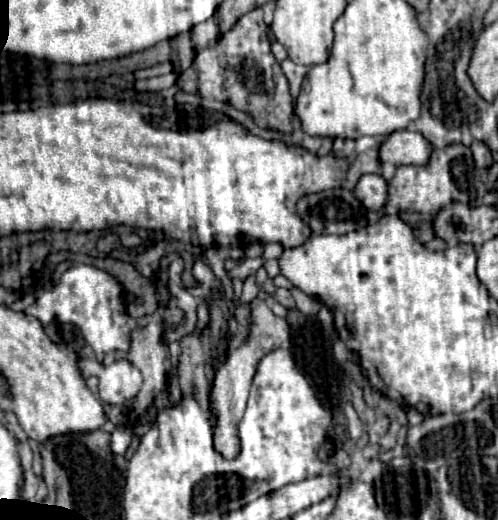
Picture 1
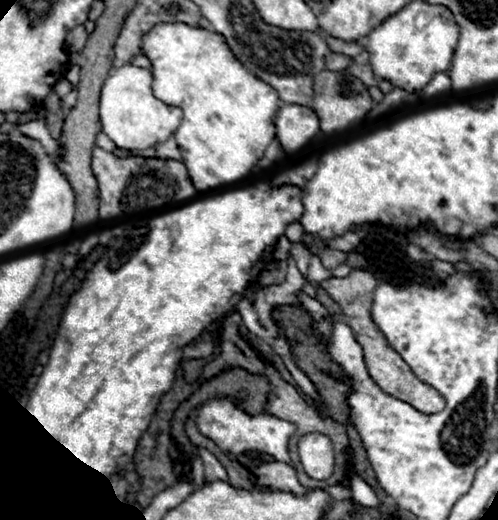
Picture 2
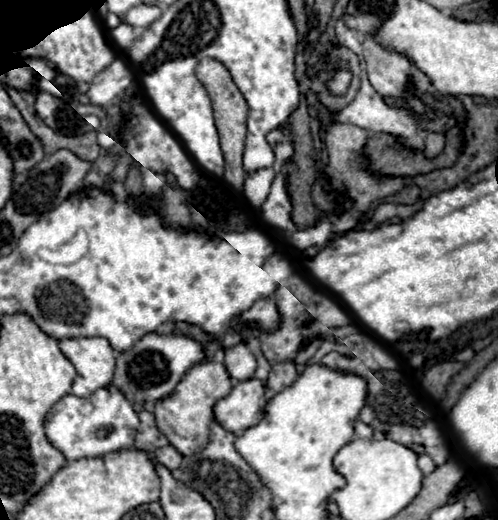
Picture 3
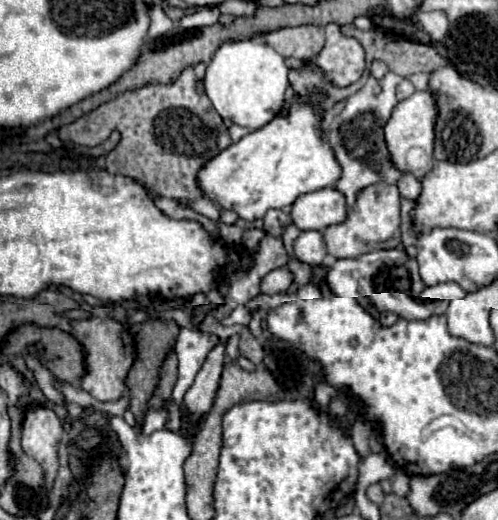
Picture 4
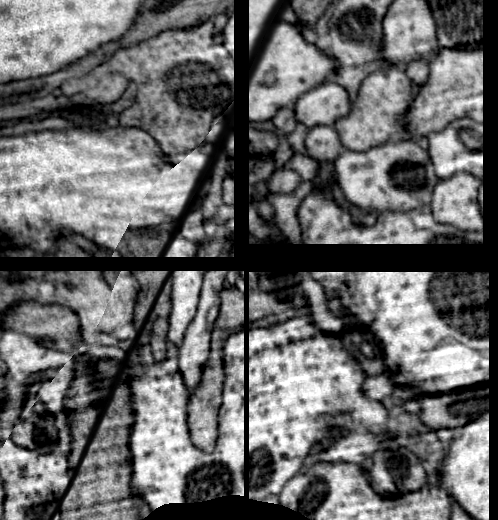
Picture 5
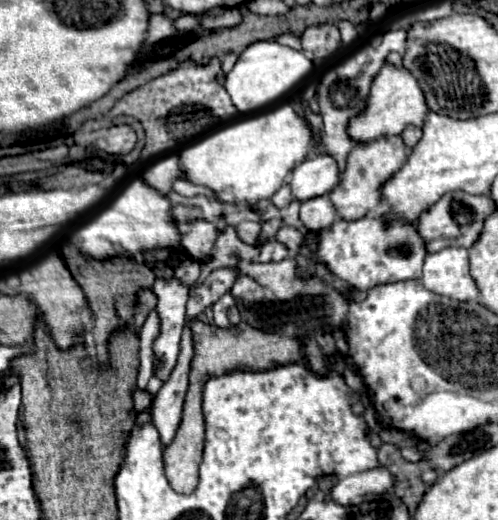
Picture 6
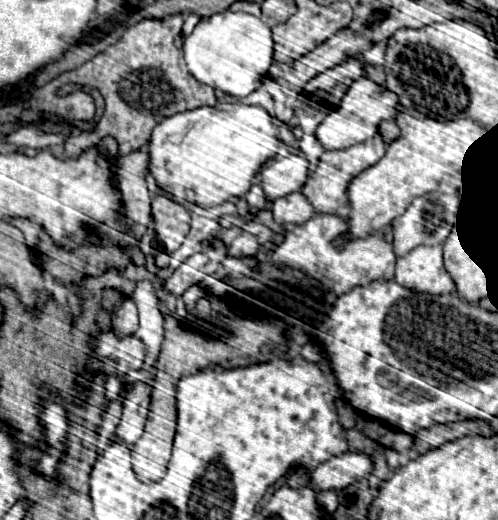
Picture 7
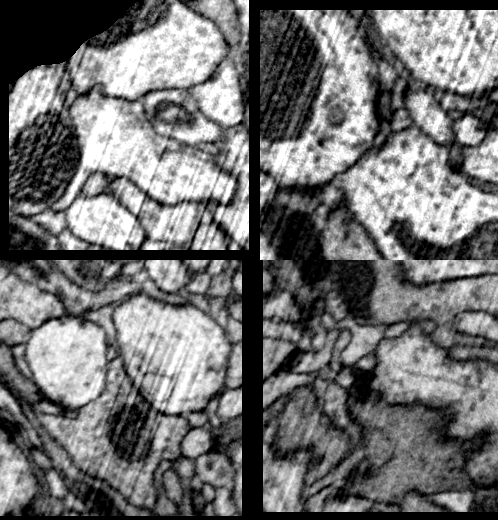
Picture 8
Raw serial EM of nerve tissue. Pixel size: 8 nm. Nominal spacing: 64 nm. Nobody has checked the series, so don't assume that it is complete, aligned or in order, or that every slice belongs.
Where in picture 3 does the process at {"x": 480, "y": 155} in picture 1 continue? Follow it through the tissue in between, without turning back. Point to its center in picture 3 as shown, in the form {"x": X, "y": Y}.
{"x": 169, "y": 457}

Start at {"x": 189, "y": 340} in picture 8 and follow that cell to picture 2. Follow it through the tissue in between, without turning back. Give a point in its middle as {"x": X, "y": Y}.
{"x": 227, "y": 107}

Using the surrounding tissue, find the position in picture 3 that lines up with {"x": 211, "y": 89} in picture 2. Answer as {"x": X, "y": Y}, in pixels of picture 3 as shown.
{"x": 290, "y": 470}

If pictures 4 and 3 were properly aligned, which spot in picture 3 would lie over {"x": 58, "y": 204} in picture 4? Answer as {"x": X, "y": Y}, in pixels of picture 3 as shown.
{"x": 444, "y": 296}

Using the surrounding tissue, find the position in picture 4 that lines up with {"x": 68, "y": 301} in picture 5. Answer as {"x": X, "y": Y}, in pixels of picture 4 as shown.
{"x": 63, "y": 329}

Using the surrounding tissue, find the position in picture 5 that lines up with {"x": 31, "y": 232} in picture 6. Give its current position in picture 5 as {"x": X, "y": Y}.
{"x": 12, "y": 177}

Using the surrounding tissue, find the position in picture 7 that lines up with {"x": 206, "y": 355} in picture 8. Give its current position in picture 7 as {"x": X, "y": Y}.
{"x": 187, "y": 186}

